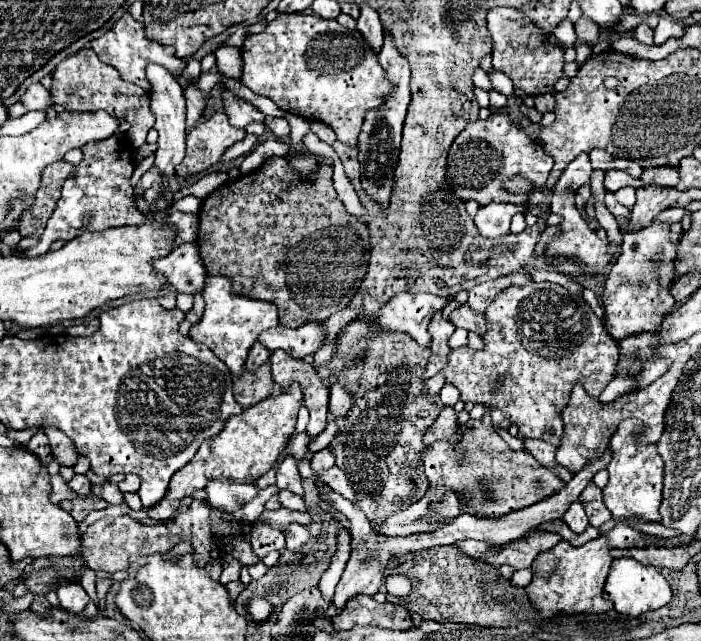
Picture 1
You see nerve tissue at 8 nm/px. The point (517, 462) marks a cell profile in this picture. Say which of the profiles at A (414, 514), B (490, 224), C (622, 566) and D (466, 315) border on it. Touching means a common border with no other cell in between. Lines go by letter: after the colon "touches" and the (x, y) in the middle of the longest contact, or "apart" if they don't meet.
A: touches (451, 489)
B: apart
C: apart
D: apart

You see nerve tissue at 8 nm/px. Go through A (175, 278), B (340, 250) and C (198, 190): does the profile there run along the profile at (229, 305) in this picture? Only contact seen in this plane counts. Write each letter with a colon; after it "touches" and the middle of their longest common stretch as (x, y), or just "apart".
A: touches (204, 283)
B: touches (246, 295)
C: apart

